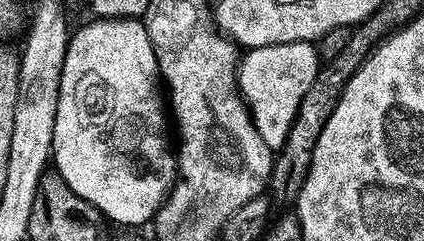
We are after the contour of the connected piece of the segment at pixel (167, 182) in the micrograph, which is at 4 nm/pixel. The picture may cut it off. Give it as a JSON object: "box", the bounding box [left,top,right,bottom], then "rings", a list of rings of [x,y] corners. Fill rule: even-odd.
{"box":[51,17,177,225],"rings":[[[131,17],[93,20],[97,21],[83,26],[77,34],[74,32],[65,46],[51,161],[71,191],[94,205],[102,218],[110,217],[117,225],[145,225],[148,221],[150,224],[177,180],[177,159],[171,141],[169,145],[165,138],[167,109],[159,88],[155,51],[144,20]]]}

